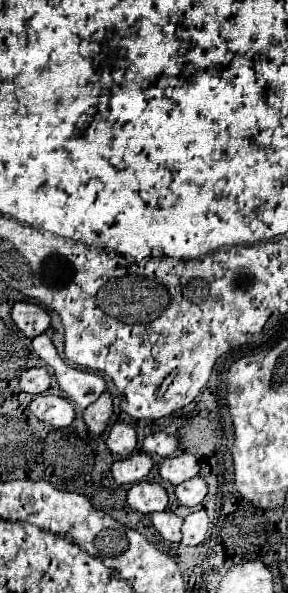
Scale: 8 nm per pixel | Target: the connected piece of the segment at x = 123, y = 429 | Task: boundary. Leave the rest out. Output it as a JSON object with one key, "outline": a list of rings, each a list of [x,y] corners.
{"outline":[[[114,424],[110,430],[110,436],[106,440],[108,448],[112,454],[120,454],[120,456],[128,456],[136,450],[138,444],[138,436],[134,432],[134,428],[130,424]]]}

